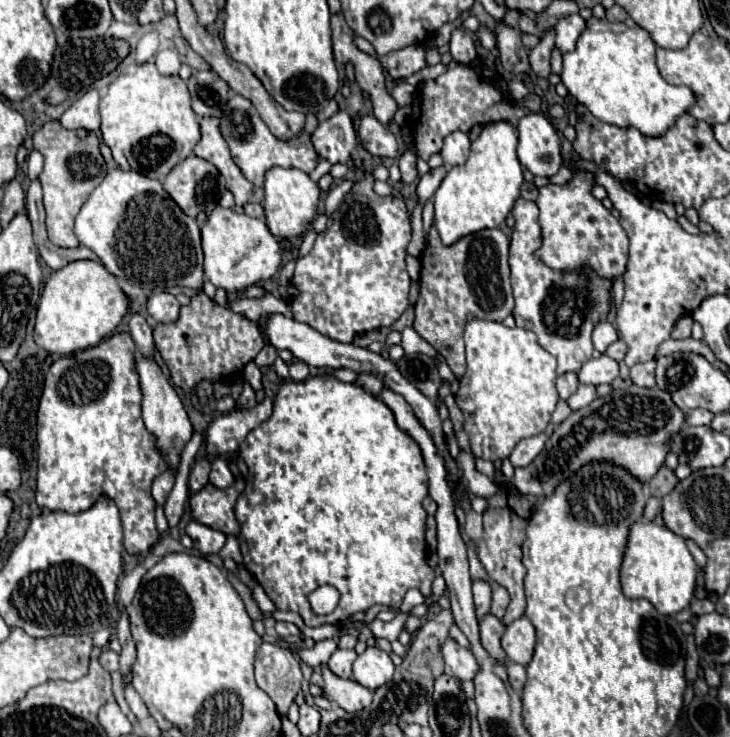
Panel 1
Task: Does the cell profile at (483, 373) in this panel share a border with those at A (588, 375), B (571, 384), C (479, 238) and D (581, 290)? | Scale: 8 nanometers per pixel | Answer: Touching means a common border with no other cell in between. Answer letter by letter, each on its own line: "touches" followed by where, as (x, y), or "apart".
A: apart
B: touches (556, 387)
C: touches (464, 341)
D: touches (540, 345)

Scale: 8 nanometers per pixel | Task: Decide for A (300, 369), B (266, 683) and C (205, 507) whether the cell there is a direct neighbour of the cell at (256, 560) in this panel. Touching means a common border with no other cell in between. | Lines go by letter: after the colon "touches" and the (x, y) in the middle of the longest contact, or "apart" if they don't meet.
A: touches (301, 381)
B: apart
C: touches (235, 516)

